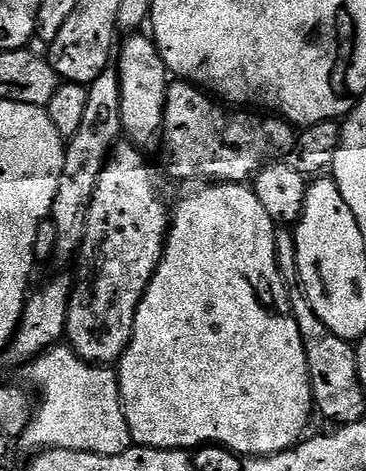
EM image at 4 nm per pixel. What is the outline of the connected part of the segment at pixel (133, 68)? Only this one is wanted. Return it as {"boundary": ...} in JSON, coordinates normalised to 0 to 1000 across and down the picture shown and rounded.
{"boundary":[[[355,70],[342,76],[336,91],[331,85],[328,106],[317,117],[317,149],[328,163],[328,240],[342,293],[369,312],[399,316],[421,293],[434,293],[443,276],[459,153],[418,81],[407,72],[388,72]]]}

